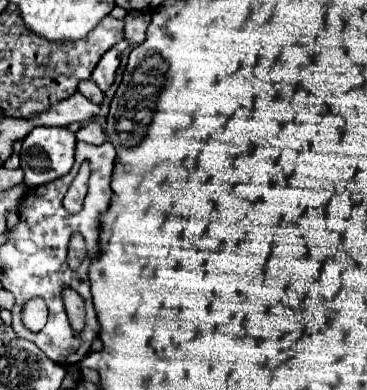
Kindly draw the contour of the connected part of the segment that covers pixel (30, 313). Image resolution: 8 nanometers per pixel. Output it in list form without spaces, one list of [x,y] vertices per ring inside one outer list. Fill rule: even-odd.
[[[34,298],[34,300],[26,302],[24,312],[22,312],[22,322],[24,322],[24,326],[26,326],[28,330],[38,332],[38,330],[44,328],[46,316],[48,316],[46,302],[44,302],[42,298]]]

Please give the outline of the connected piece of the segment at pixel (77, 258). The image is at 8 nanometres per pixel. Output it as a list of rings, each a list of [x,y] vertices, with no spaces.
[[[74,234],[70,238],[70,248],[68,248],[68,266],[76,270],[84,258],[86,258],[86,242],[82,234]]]

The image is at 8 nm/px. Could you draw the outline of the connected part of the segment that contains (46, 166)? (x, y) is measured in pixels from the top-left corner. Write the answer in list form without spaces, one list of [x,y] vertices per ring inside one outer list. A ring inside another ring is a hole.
[[[38,126],[34,128],[22,142],[20,150],[20,166],[24,170],[24,182],[26,186],[42,186],[52,180],[58,180],[60,176],[66,176],[74,164],[74,144],[76,138],[68,128],[48,128]]]

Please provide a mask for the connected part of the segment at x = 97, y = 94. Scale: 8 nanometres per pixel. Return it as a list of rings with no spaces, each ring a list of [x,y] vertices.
[[[86,80],[86,82],[80,82],[78,84],[78,90],[88,98],[88,100],[92,100],[94,104],[102,104],[102,98],[104,98],[104,94],[102,94],[102,90],[92,82],[92,80]]]

